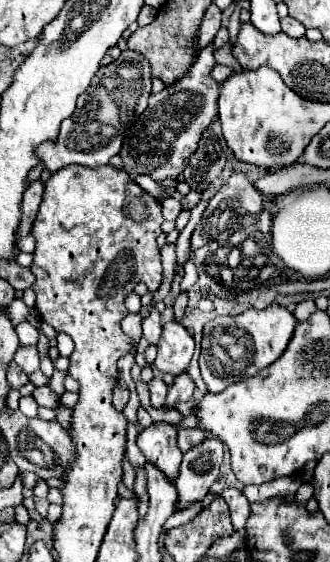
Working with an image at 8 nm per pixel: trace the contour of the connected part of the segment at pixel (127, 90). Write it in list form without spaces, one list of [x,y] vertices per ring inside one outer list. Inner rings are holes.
[[[125,49],[121,51],[119,59],[115,59],[111,65],[105,65],[101,67],[97,73],[95,73],[95,79],[91,81],[91,85],[87,87],[87,91],[79,97],[77,101],[77,109],[71,117],[67,117],[63,123],[61,123],[61,135],[57,141],[45,141],[41,143],[37,149],[35,149],[35,157],[43,163],[43,167],[47,171],[59,171],[61,167],[65,165],[85,165],[85,167],[99,167],[99,165],[107,165],[109,159],[113,155],[119,153],[121,149],[121,143],[125,139],[125,133],[131,129],[135,117],[139,117],[145,107],[147,107],[147,99],[151,95],[151,63],[147,61],[147,57],[139,51],[131,51],[131,49]]]

